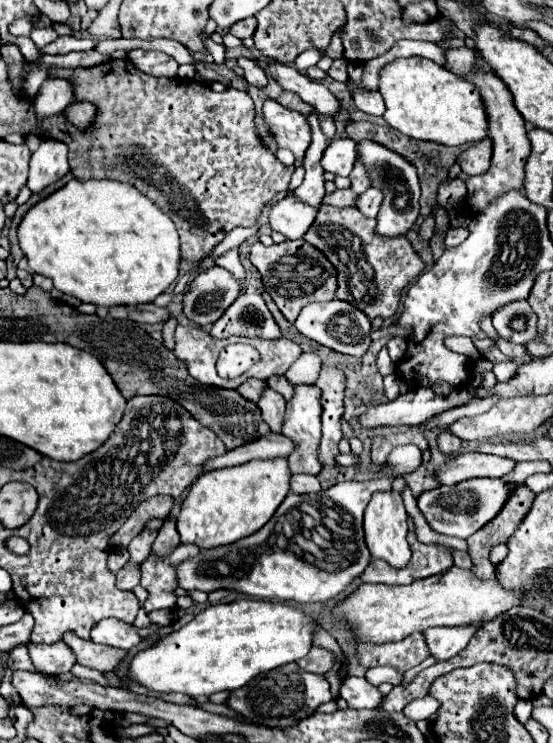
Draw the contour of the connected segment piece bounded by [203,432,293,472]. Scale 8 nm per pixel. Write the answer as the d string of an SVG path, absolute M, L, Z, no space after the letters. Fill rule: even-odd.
M267 434L251 444L243 444L239 448L233 448L229 452L225 452L223 456L211 458L203 464L203 472L211 472L211 470L219 470L219 468L231 468L231 466L239 466L257 458L287 458L291 454L291 440L283 434Z

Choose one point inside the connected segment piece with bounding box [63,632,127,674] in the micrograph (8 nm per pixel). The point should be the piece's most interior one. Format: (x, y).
(105, 659)

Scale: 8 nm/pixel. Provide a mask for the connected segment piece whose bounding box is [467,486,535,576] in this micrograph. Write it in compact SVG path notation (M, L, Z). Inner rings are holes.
M517 486L517 490L511 494L511 500L505 504L503 512L491 520L491 524L485 524L479 532L475 532L469 542L469 554L475 560L475 566L471 568L477 576L493 576L495 566L489 562L489 552L497 544L507 544L509 538L515 534L521 520L527 516L535 500L535 492L531 492L527 486Z

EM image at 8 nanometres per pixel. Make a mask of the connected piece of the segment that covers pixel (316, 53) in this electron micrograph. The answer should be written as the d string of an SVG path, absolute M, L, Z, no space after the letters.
M309 50L309 52L303 52L303 54L297 56L295 66L297 66L299 72L305 72L309 66L315 66L315 64L321 60L321 56L323 56L321 50Z

